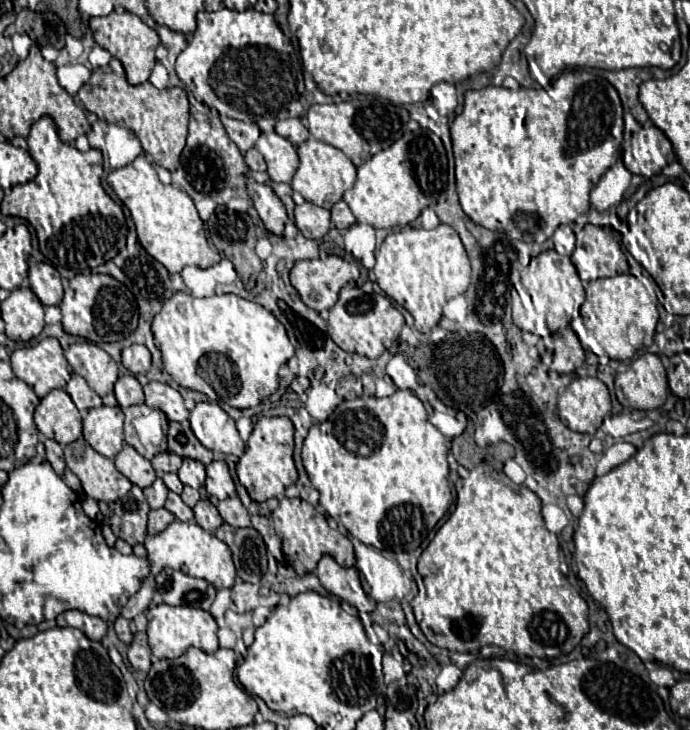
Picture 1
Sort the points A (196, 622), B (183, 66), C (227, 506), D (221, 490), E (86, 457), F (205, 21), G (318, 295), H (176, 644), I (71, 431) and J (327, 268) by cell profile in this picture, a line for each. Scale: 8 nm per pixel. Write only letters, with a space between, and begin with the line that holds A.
A H
B F
C
D
E
G J
I

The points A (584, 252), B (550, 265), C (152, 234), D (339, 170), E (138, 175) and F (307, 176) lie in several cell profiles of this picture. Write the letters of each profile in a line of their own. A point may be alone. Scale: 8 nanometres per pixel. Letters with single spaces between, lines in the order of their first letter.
A
B
C E
D F

